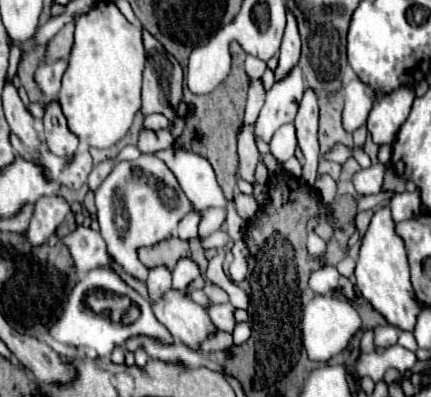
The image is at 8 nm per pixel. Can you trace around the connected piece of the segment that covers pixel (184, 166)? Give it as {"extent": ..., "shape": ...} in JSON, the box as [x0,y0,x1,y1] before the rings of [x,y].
{"extent":[155,148,230,210],"shape":[[[168,148],[155,155],[172,170],[180,188],[184,190],[194,208],[204,210],[210,206],[230,206],[216,182],[210,162],[204,156],[186,152],[182,148]]]}

